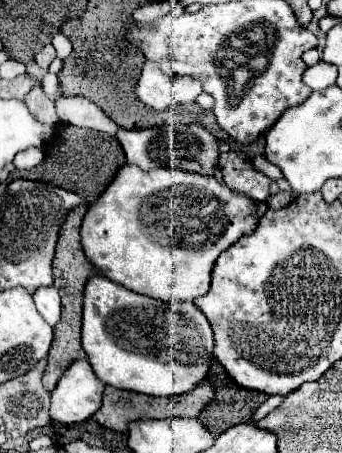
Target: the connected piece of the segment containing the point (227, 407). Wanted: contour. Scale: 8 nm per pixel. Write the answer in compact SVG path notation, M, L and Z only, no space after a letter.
M213 359L209 365L209 377L213 377L211 381L217 393L213 401L205 405L203 413L197 419L215 437L225 429L239 425L241 421L249 421L255 409L267 399L267 395L263 393L247 391L245 387L239 387L233 381L229 381L225 375L225 369L217 359Z

